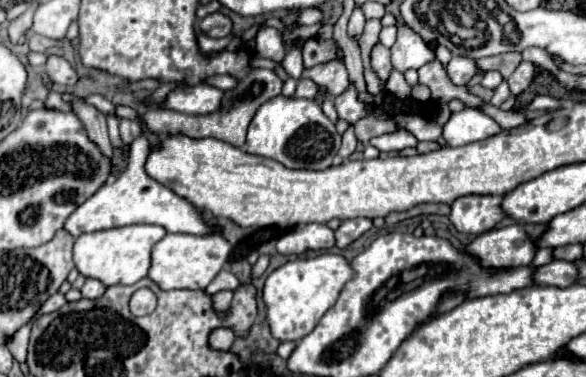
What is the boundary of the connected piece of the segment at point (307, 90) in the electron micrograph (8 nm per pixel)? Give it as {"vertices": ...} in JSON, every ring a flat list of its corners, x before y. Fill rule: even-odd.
{"vertices":[[302,78,300,80,300,86,296,88,296,98,308,98,308,100,314,100,316,94,318,94,320,86,314,82,314,80,308,80,308,78]]}

